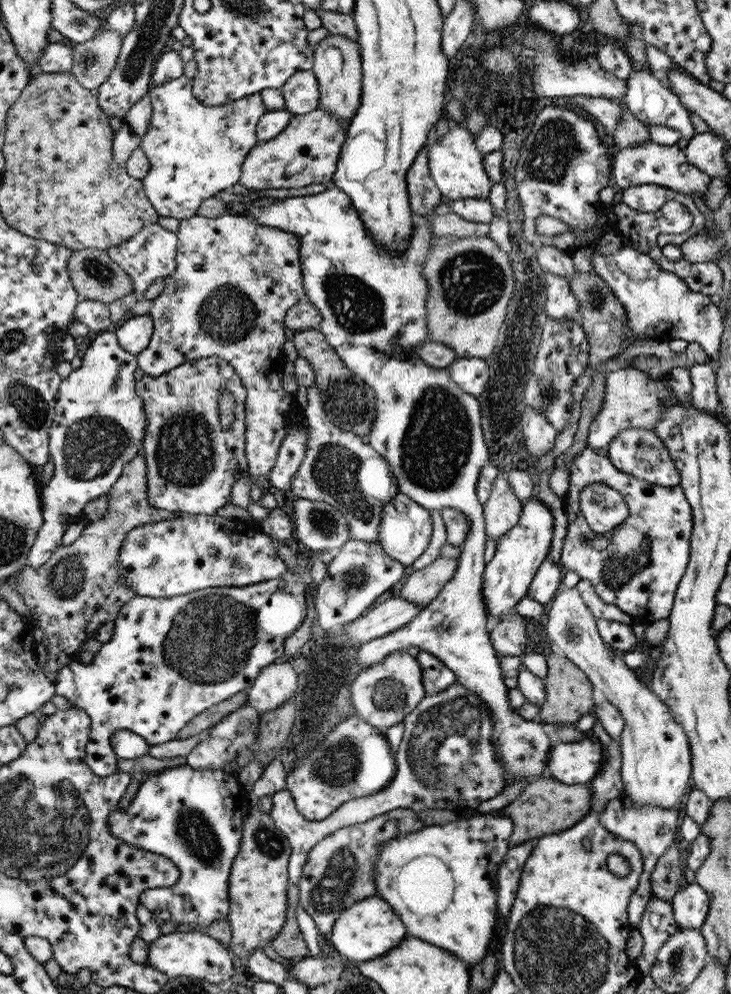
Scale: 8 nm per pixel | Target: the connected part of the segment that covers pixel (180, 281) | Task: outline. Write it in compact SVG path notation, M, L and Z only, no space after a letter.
M230 212L221 217L207 218L201 215L194 215L190 218L180 220L179 236L181 244L177 250L177 270L166 277L164 291L153 301L150 317L153 319L153 338L150 339L149 346L141 354L138 354L138 364L146 375L160 376L169 370L180 366L189 360L206 358L218 355L229 361L236 369L237 375L247 388L247 409L246 409L246 452L249 456L249 475L260 476L268 474L276 466L277 457L281 451L281 445L286 438L286 426L284 426L284 412L290 408L291 394L282 390L282 374L284 374L284 360L282 360L282 349L287 341L284 336L284 314L288 314L289 308L296 306L306 298L305 278L301 260L301 240L284 230L278 228L268 228L260 226L256 219L251 219L244 214L233 215Z

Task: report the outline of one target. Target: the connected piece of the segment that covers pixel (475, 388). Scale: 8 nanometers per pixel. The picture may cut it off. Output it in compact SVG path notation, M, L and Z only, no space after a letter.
M457 358L447 368L452 380L462 388L464 392L475 397L484 392L489 376L489 370L485 359Z

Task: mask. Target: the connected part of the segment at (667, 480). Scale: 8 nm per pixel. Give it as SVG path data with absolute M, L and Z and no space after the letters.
M644 429L622 430L618 433L618 437L610 443L610 447L606 449L605 454L615 468L650 484L656 484L660 487L674 487L681 481L671 454L668 453L662 440L654 431Z

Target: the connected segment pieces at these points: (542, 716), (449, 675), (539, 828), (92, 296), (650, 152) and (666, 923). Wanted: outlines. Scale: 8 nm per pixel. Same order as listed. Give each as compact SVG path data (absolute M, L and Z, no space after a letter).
M555 648L547 658L547 675L543 678L545 682L546 700L540 706L538 719L543 724L564 724L565 722L576 725L579 719L587 713L592 713L594 698L592 697L593 684L588 680L586 673L578 668L570 659L560 654Z
M420 650L416 658L422 667L422 682L426 695L445 691L456 682L456 675L430 652Z
M544 775L530 780L524 791L501 810L501 814L509 816L513 822L510 846L518 846L528 840L538 840L544 835L556 834L574 826L591 811L591 800L589 783L568 785Z
M86 248L73 251L73 256L70 256L68 262L68 271L73 281L73 287L77 289L77 294L88 300L97 300L110 304L113 300L134 296L133 280L130 278L129 273L109 256L106 249Z
M650 140L618 149L614 154L611 178L612 185L618 191L640 184L655 184L689 196L695 192L702 199L712 179L709 174L688 162L685 149L680 149L677 144L664 146Z
M653 896L644 909L637 930L643 937L643 950L634 959L636 971L644 976L650 974L652 964L656 962L656 953L666 944L666 940L676 934L678 926L674 920L671 901Z

